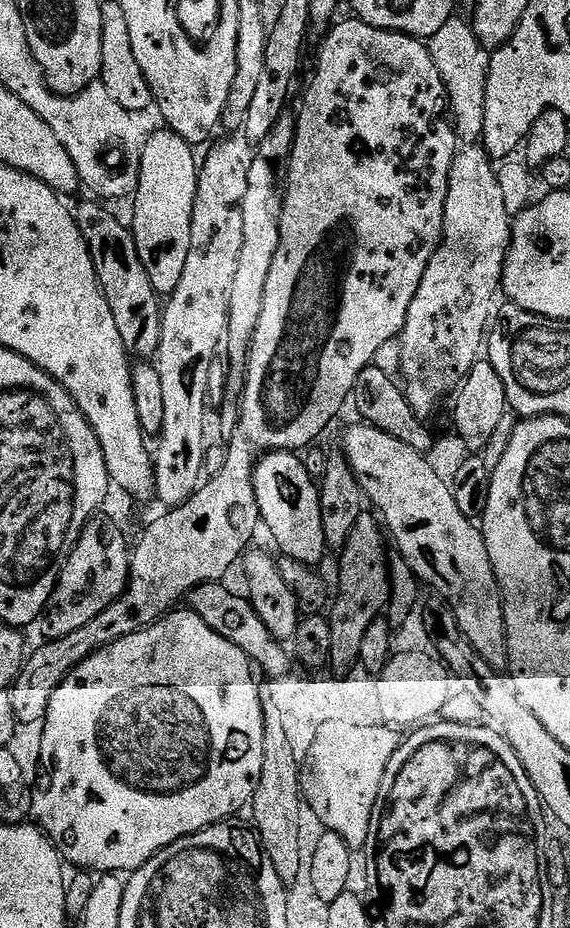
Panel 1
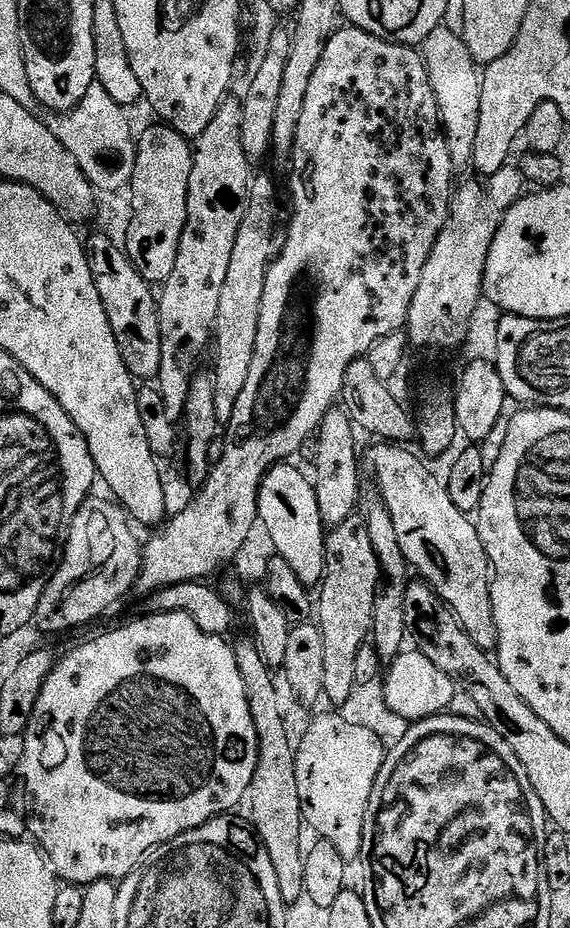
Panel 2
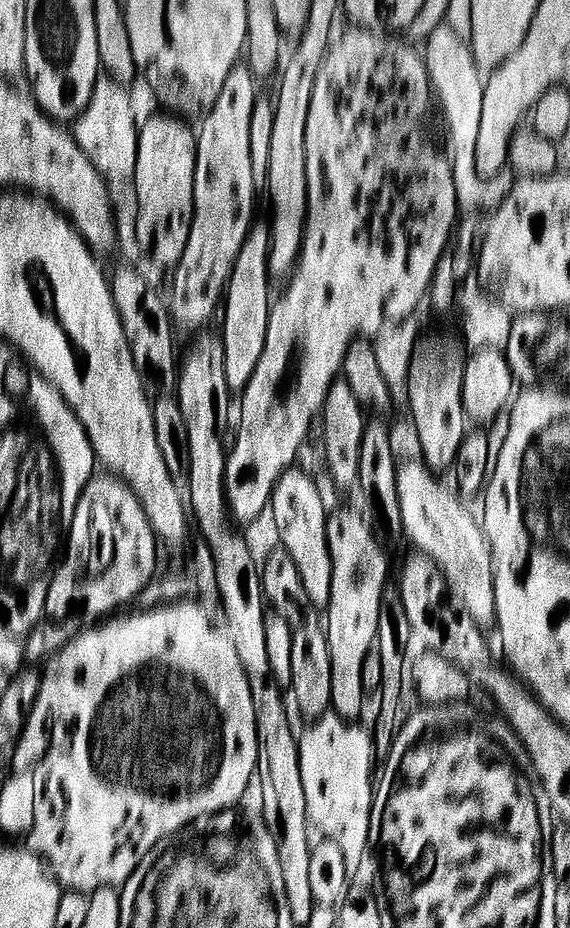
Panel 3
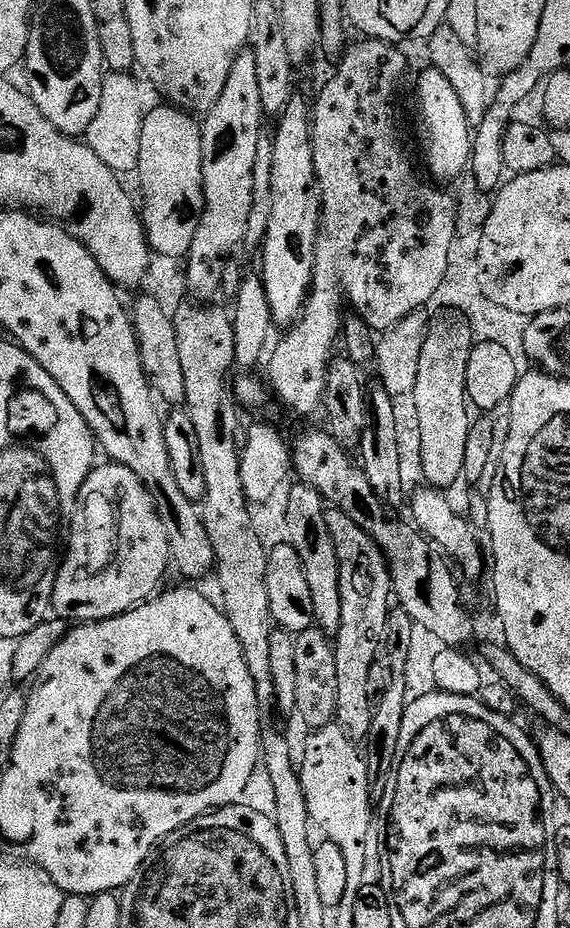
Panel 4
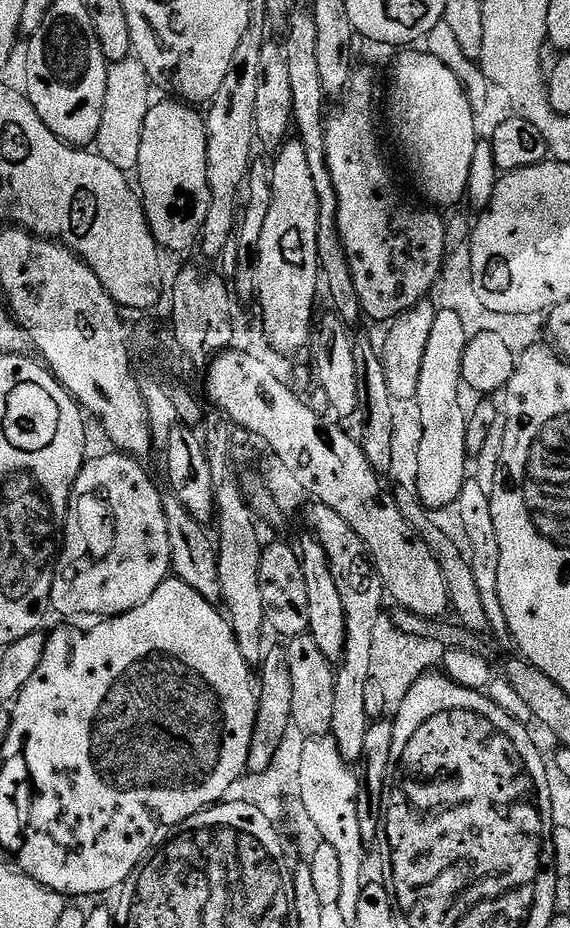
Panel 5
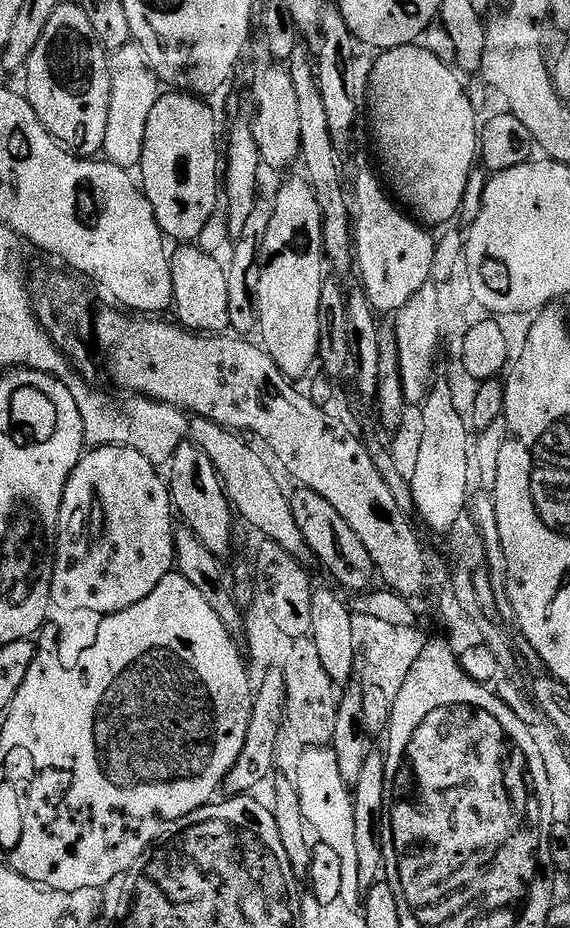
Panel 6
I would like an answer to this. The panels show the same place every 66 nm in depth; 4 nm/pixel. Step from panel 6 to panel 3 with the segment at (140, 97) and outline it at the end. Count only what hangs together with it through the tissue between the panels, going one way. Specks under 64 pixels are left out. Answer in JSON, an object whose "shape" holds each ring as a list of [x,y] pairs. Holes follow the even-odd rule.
{"shape":[[[104,78],[97,83],[96,92],[92,96],[92,101],[84,115],[75,121],[74,139],[80,148],[90,158],[90,162],[96,167],[97,172],[104,177],[109,185],[124,184],[135,181],[136,167],[138,166],[138,146],[140,145],[140,128],[138,120],[136,124],[136,112],[132,109],[132,100],[127,96],[125,89],[115,80]]]}

